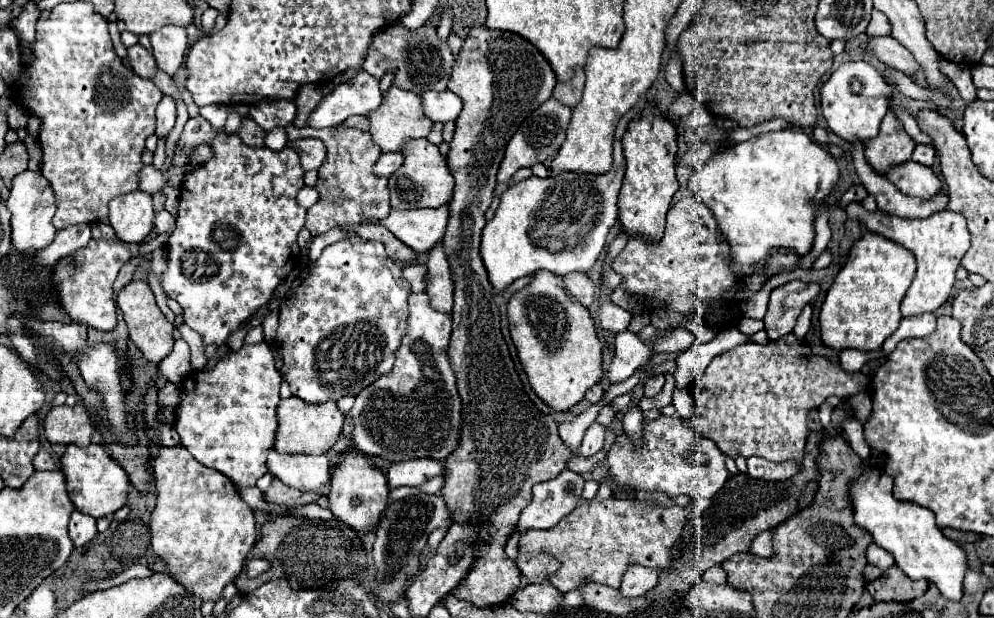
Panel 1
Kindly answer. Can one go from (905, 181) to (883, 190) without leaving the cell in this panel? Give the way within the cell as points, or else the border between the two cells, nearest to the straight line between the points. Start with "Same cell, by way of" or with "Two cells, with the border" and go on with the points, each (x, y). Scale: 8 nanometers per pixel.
Two cells, with the border (886, 176), (901, 193), (911, 197), (919, 197), (922, 200), (932, 199), (936, 194), (945, 191)

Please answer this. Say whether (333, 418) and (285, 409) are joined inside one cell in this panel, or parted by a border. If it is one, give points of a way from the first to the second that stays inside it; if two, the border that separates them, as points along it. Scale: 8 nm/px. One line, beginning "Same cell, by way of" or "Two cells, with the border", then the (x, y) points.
Same cell, by way of (308, 419)

